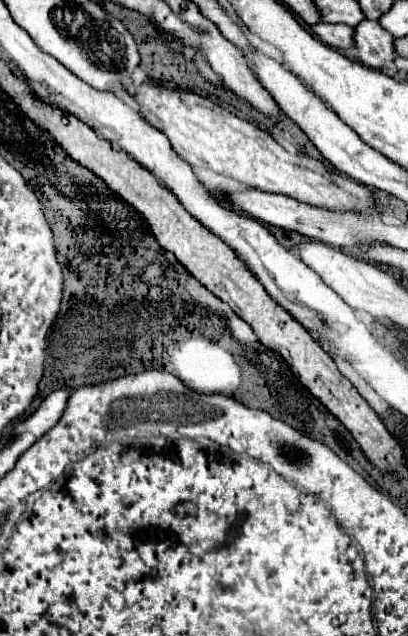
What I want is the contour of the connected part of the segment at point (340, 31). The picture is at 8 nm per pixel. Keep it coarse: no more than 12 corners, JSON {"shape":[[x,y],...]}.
{"shape":[[321,21],[311,29],[329,47],[351,49],[355,29]]}

